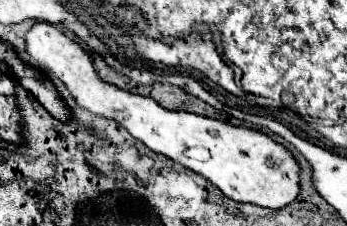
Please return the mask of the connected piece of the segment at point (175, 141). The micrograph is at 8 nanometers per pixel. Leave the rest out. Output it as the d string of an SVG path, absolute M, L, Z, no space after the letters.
M37 22L27 32L25 40L29 62L39 66L43 72L61 78L79 106L93 114L117 120L147 148L187 166L197 174L203 174L225 196L237 202L251 202L273 210L289 206L299 196L301 168L297 160L283 144L271 140L265 132L245 126L231 126L227 122L189 112L167 110L149 96L131 94L109 82L103 82L93 68L89 52L51 24Z

